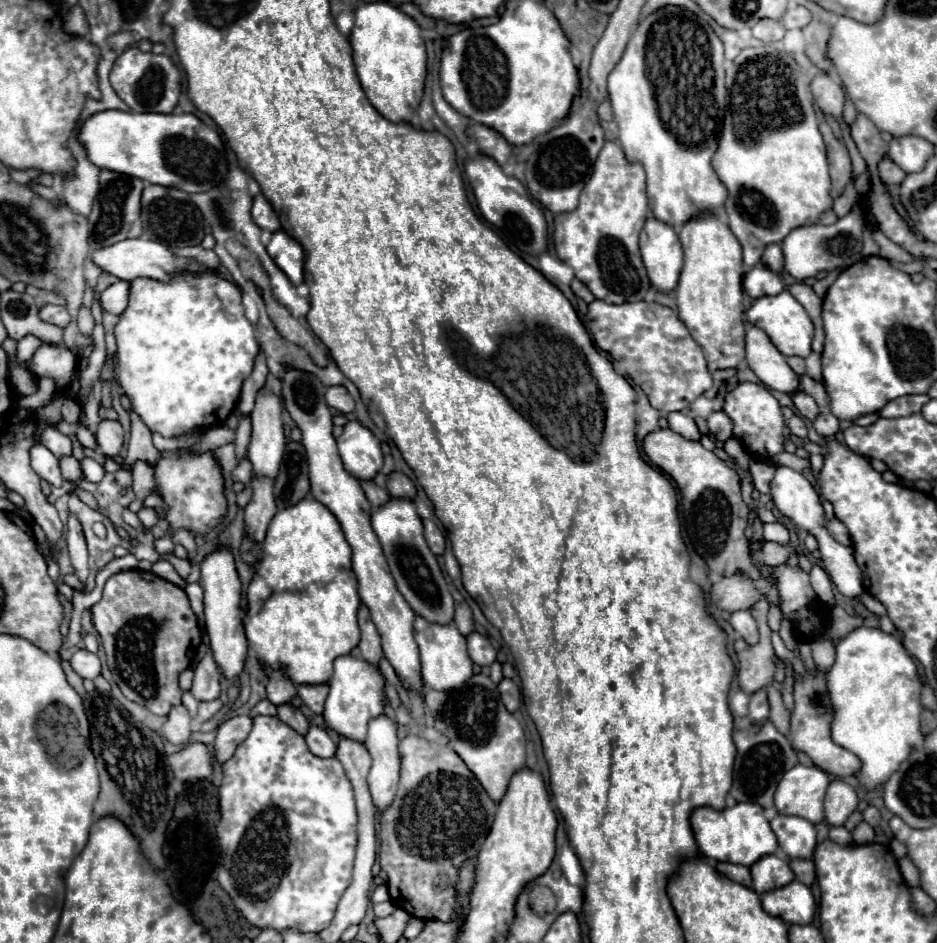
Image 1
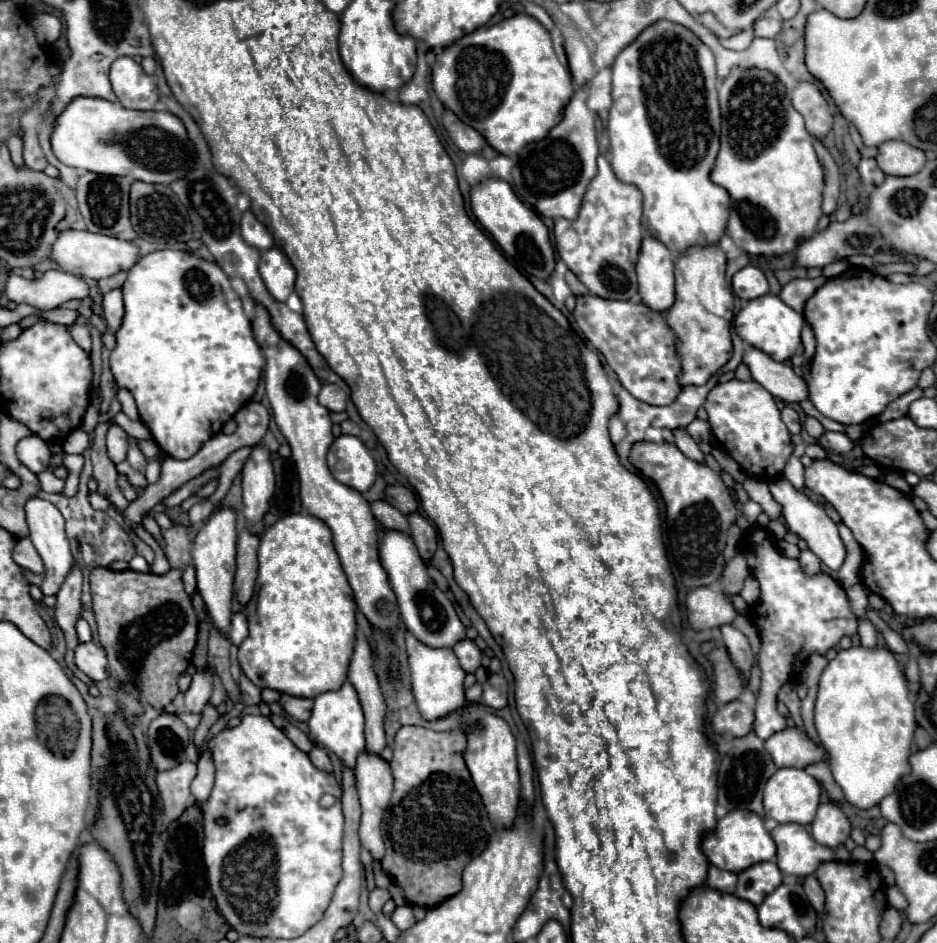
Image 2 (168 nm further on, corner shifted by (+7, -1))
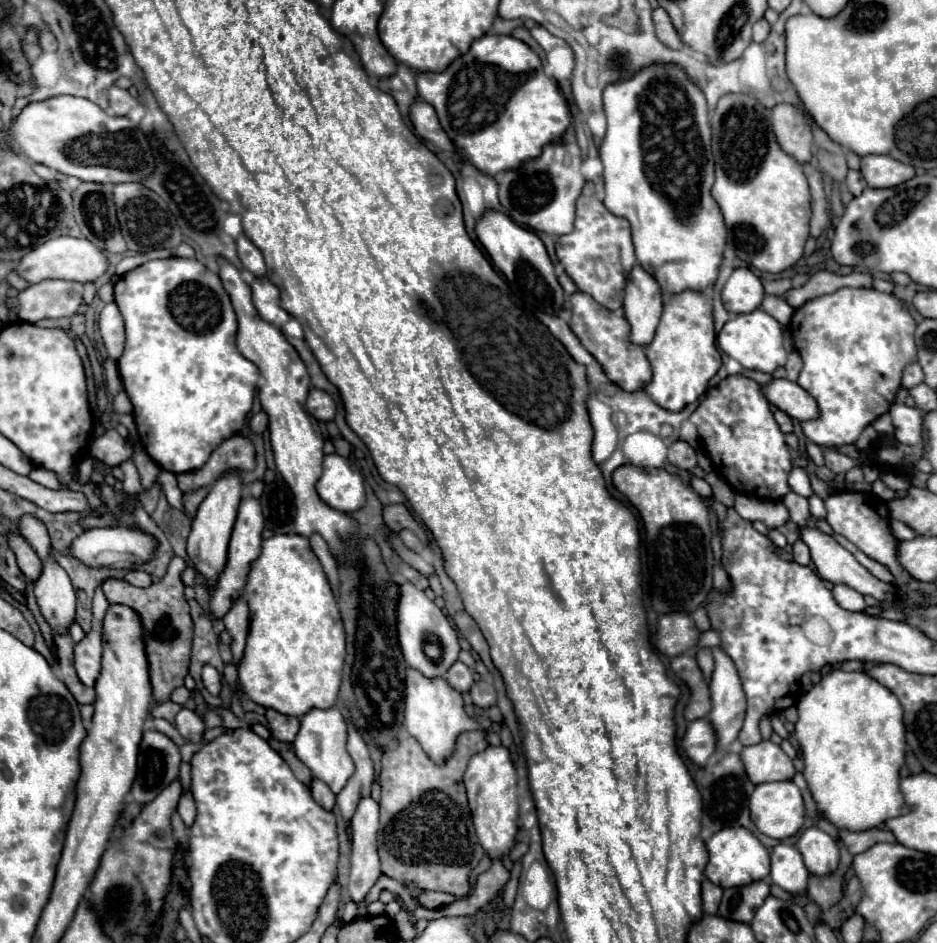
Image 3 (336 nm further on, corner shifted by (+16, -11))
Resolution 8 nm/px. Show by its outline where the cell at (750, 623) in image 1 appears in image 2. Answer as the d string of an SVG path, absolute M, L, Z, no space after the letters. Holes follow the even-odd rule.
M723 625L721 635L723 635L725 647L727 647L727 653L729 653L731 661L733 661L733 665L747 679L749 671L753 667L753 651L751 651L751 645L749 645L747 637L741 631L737 631L735 627L731 627L731 625Z

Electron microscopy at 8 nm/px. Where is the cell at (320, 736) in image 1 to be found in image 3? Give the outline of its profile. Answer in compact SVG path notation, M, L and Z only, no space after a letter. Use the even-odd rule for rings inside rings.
M314 777L310 789L312 789L312 797L314 797L324 809L330 809L330 811L332 811L334 803L336 803L336 795L332 795L330 787L328 787L324 781L320 781L320 779Z

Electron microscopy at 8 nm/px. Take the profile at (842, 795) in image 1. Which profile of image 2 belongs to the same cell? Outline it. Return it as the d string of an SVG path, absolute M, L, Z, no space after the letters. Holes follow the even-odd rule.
M821 803L811 823L811 837L829 849L837 849L851 835L849 819L843 815L837 803Z

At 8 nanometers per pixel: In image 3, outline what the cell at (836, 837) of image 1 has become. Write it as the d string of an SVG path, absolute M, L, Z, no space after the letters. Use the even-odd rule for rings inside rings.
M778 843L770 851L772 871L770 879L788 893L804 893L808 881L808 869L802 863L802 855L796 845Z

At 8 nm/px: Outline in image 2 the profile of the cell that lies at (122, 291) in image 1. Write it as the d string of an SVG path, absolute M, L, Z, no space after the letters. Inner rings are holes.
M113 289L113 291L105 293L105 297L103 297L103 317L105 317L111 333L115 333L121 327L123 315L125 315L125 309L123 309L121 289Z

